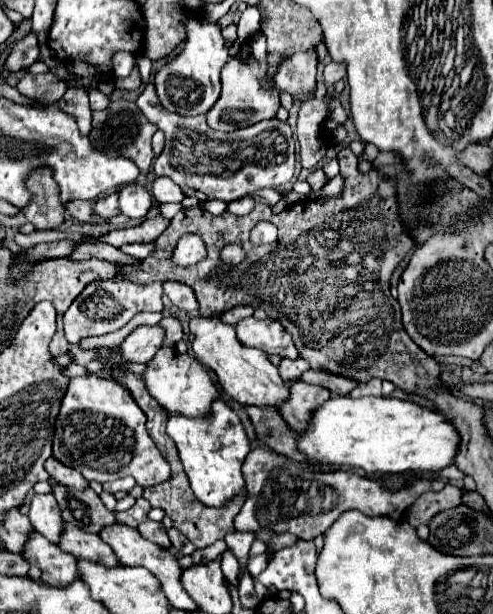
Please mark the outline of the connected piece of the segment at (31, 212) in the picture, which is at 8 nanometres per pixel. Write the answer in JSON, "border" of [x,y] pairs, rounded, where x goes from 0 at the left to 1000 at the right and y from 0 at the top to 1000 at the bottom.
{"border":[[[77,275],[61,285],[57,295],[61,311],[69,314],[65,334],[49,337],[45,350],[61,360],[77,376],[118,373],[130,360],[130,337],[118,324],[118,301],[105,292],[97,275]]]}

